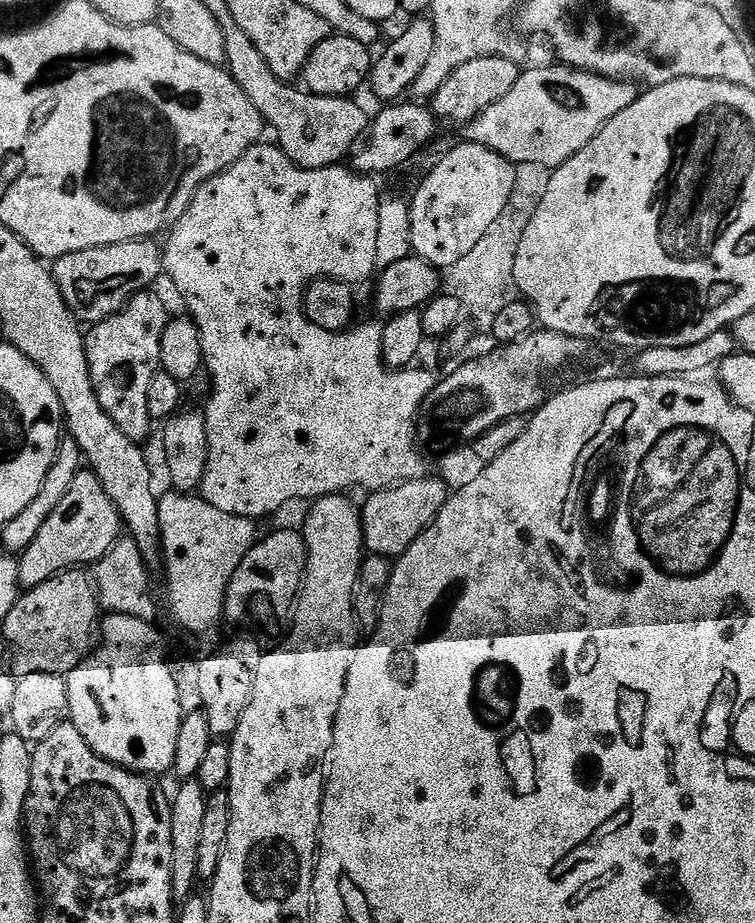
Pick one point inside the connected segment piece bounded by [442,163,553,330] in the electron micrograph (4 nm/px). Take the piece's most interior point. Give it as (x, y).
(482, 281)

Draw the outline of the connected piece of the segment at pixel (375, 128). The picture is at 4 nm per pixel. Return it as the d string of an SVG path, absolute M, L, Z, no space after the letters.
M392 102L381 110L377 116L371 121L370 127L366 133L366 139L355 149L354 155L351 157L350 164L357 172L364 173L365 176L373 178L379 177L379 172L392 172L395 168L400 168L403 164L408 164L432 139L436 136L437 117L434 115L431 107L422 105L420 102L412 102L416 104L404 104L408 102Z

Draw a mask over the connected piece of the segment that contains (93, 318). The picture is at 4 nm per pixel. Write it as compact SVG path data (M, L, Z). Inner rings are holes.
M145 238L118 242L110 246L98 246L90 250L82 250L74 254L59 256L51 265L52 277L58 282L58 290L62 290L62 298L73 316L84 326L95 326L106 318L118 314L139 292L147 292L153 287L159 276L164 272L164 253L155 239Z

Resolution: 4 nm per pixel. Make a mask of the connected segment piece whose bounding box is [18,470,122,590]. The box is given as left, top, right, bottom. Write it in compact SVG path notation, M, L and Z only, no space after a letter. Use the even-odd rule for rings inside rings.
M82 470L74 482L70 482L66 498L54 506L54 514L42 522L42 530L38 530L34 542L19 553L18 578L21 589L37 588L42 586L42 582L50 582L50 578L60 572L95 564L115 546L121 536L122 521L114 502L110 502L100 479L91 471Z

